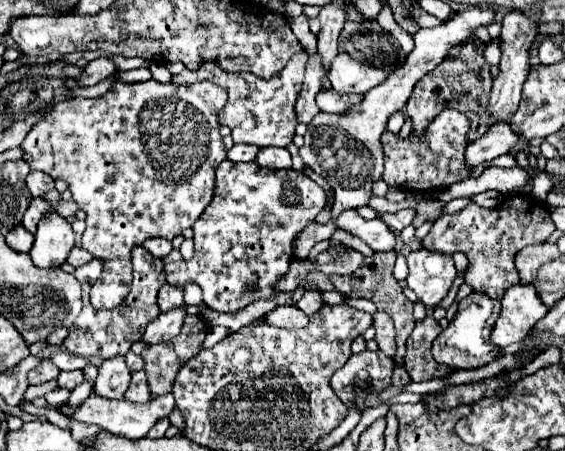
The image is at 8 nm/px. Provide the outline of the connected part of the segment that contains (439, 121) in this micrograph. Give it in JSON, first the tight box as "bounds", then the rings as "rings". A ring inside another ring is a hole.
{"bounds":[384,110,472,194],"rings":[[[444,110],[440,112],[424,130],[424,138],[416,138],[416,134],[410,134],[406,140],[400,138],[400,134],[390,134],[388,140],[384,142],[384,154],[386,154],[386,164],[384,164],[384,182],[392,188],[402,188],[406,192],[414,194],[428,194],[432,190],[444,190],[452,186],[454,182],[460,182],[470,176],[472,166],[464,162],[466,146],[468,146],[468,130],[470,122],[460,114],[458,110]]]}

